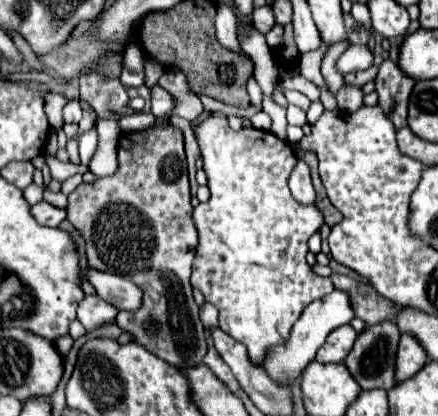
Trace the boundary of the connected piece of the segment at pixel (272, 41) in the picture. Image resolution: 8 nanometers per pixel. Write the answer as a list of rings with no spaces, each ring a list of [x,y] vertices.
[[[276,24],[266,35],[266,42],[271,49],[278,48],[283,43],[283,27]]]

